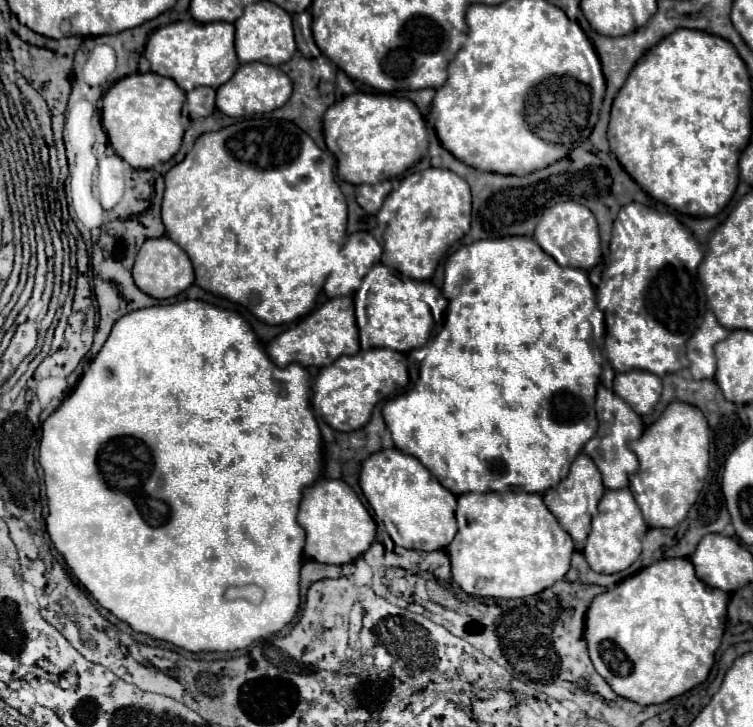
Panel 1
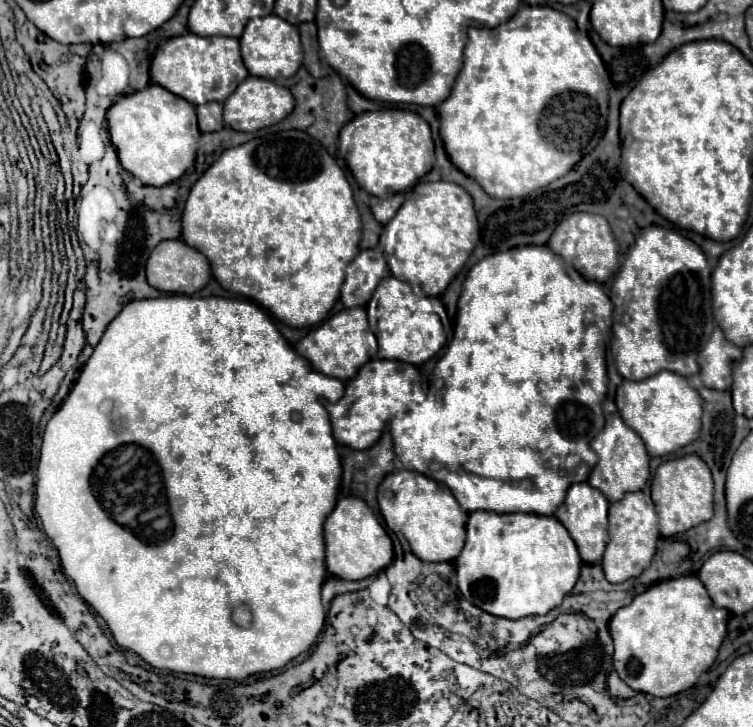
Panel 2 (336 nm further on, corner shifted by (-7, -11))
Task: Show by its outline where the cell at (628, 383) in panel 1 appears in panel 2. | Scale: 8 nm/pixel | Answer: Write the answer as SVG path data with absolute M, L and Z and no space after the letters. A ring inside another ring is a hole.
M671 371L657 373L645 381L623 381L617 389L618 411L643 437L647 445L647 453L651 457L663 457L679 451L681 447L695 441L701 433L701 415L703 415L703 399L695 387L689 385L687 377Z

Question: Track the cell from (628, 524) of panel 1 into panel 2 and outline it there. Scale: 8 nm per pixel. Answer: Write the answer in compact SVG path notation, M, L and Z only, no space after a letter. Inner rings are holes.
M627 493L623 501L615 501L609 505L609 545L603 555L603 571L609 583L623 583L631 577L639 577L651 563L659 539L657 513L653 501L643 493Z

